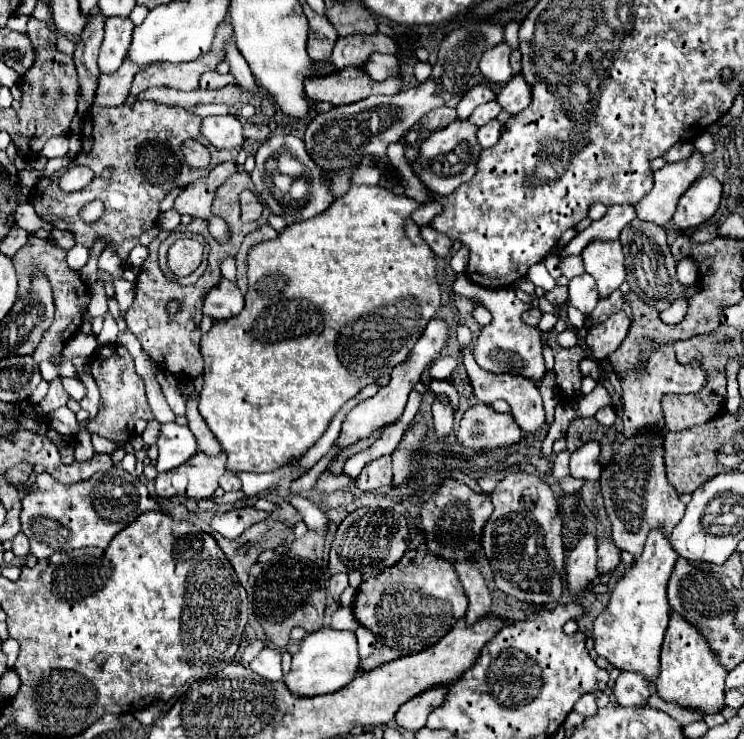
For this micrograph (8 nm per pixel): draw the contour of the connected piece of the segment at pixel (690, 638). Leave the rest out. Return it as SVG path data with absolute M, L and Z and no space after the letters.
M670 612L670 626L662 644L662 672L658 676L656 692L666 702L678 702L686 708L702 708L706 714L720 712L724 708L724 680L728 670L718 662L718 656L710 650L702 632L686 622L678 612Z

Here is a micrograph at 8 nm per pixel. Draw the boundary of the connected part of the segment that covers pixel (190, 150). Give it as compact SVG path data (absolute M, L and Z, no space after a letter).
M190 140L190 144L186 144L186 148L182 148L182 152L186 152L186 164L190 164L192 168L204 168L204 164L210 162L210 154L198 142Z

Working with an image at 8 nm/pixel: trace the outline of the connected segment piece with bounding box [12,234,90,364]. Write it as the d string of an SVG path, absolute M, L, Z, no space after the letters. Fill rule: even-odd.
M30 234L28 242L12 256L12 262L14 262L14 268L18 272L18 286L20 286L18 298L24 298L30 292L32 278L38 276L38 274L46 276L48 282L50 282L50 286L52 286L54 308L56 308L54 314L56 316L54 316L50 328L44 332L40 344L32 352L32 358L40 364L42 360L50 360L52 356L60 354L62 348L64 348L64 344L66 344L66 340L74 334L74 330L80 328L80 324L84 320L84 312L88 310L88 304L90 304L90 286L82 280L80 272L74 272L72 268L68 268L68 264L66 264L66 252L60 246L56 246L50 240L40 240L34 234ZM68 332L70 332L70 336L68 336Z

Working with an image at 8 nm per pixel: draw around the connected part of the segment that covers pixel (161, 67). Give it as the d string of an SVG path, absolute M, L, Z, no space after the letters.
M230 22L218 24L210 52L200 56L198 60L180 62L180 64L152 64L150 68L142 68L134 76L132 96L140 94L148 88L156 88L156 86L168 86L168 88L176 88L176 90L184 90L184 92L196 90L200 76L208 70L216 70L218 62L224 60L224 46L226 46L226 40L232 40L232 36L234 36L232 32L234 30L232 30Z

